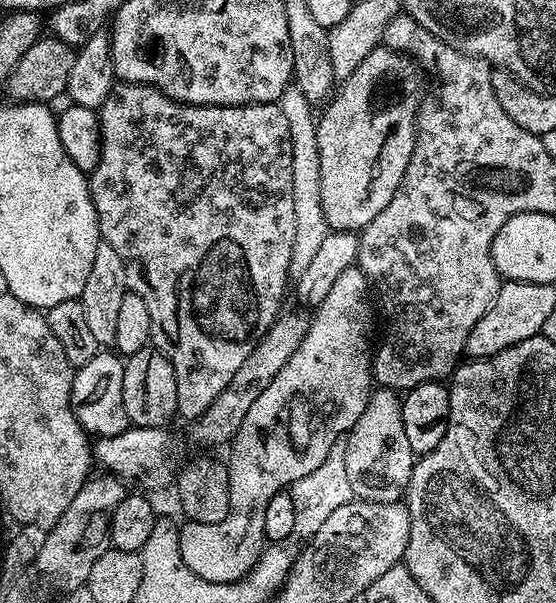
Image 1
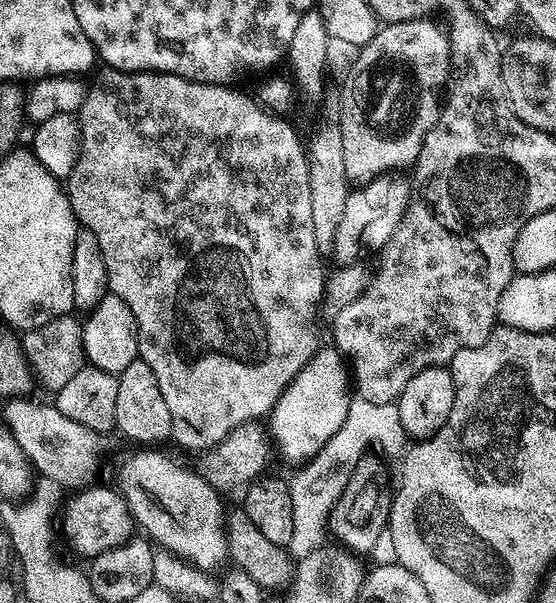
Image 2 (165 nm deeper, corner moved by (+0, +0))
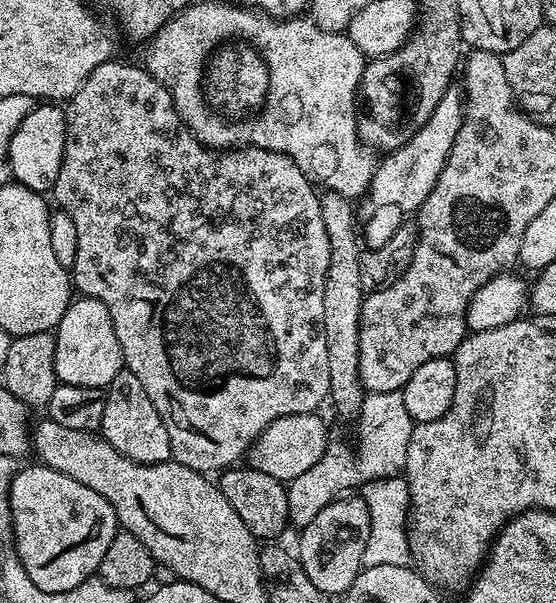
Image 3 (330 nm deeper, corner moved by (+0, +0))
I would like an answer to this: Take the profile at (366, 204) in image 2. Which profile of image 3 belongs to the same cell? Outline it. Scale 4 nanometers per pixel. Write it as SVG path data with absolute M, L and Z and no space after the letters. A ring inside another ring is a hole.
M453 86L442 94L442 102L434 108L434 114L401 148L395 148L379 161L376 173L372 176L372 185L368 187L362 208L362 240L368 248L381 248L390 242L390 238L405 223L407 212L415 213L430 198L430 190L442 174L442 166L448 157L448 151L454 146L454 138L464 125L464 98L459 87Z

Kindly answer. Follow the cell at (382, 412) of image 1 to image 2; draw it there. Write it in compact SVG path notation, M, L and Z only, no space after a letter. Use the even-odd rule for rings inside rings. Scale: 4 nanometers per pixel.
M373 454L365 455L364 459L358 462L358 466L352 471L350 482L346 482L346 490L341 494L336 508L332 512L332 519L330 521L331 535L336 535L335 539L341 545L351 548L354 546L360 552L368 552L380 540L380 535L385 535L388 527L388 515L390 514L390 506L392 505L392 493L394 491L393 485L388 485L388 468Z

